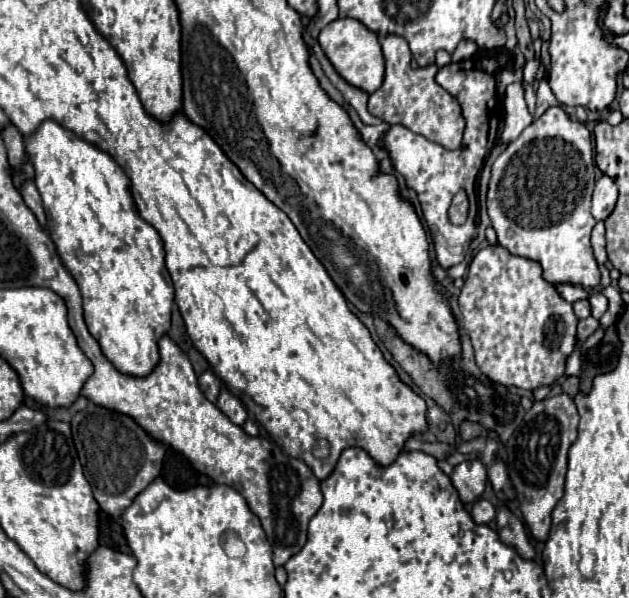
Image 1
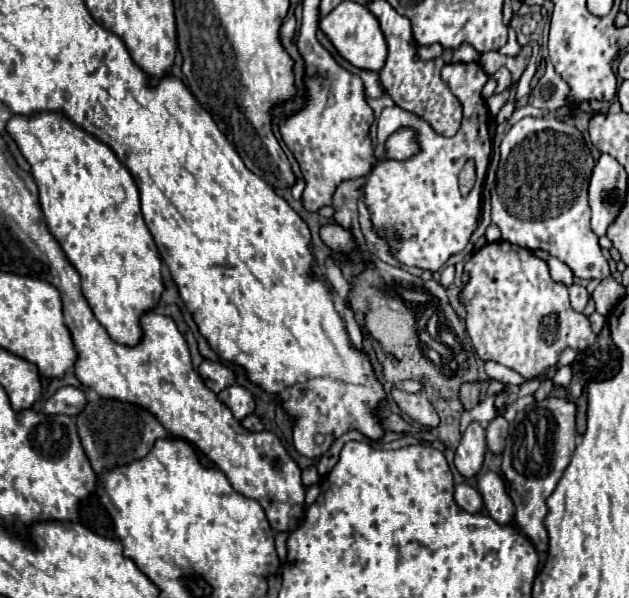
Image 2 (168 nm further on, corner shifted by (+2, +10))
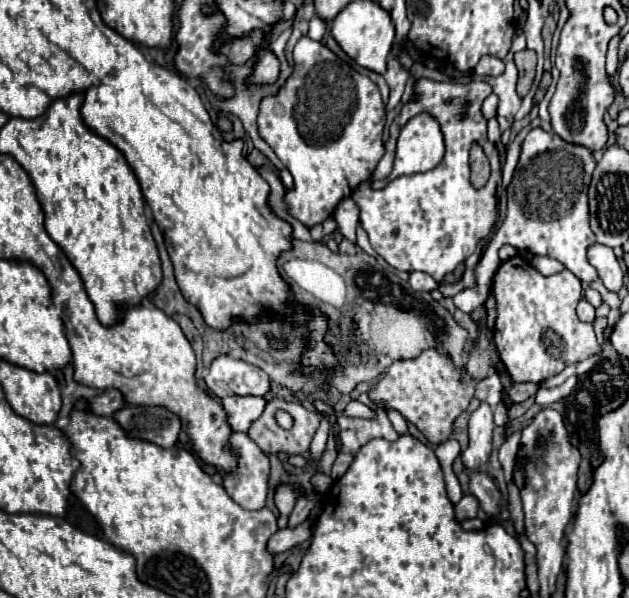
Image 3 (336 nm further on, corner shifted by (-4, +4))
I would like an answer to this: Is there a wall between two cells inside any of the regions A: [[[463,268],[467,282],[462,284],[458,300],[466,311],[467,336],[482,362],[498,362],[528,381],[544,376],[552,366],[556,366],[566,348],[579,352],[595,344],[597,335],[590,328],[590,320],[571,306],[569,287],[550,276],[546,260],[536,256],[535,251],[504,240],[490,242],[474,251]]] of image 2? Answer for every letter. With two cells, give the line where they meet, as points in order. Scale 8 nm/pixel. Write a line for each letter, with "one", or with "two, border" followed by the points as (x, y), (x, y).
A: one

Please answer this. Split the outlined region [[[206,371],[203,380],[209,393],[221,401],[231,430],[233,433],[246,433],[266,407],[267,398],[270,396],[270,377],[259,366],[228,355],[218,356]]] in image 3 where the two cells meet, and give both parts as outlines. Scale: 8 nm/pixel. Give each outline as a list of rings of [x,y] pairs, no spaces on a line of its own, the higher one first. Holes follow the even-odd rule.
[[[222,355],[206,371],[203,380],[209,393],[218,400],[231,395],[270,396],[270,377],[255,364]]]
[[[231,395],[220,401],[233,433],[246,433],[251,424],[260,418],[264,407],[266,407],[267,398]]]

